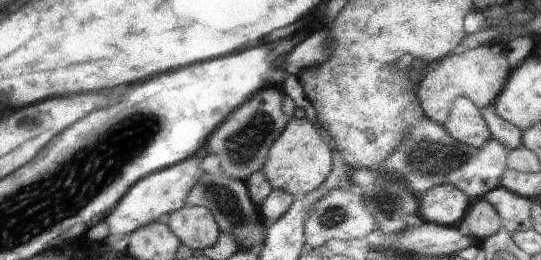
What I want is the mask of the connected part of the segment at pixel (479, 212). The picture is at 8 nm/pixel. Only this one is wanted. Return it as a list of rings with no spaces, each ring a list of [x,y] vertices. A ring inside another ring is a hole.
[[[484,198],[470,202],[460,226],[480,242],[504,229],[499,213]]]

